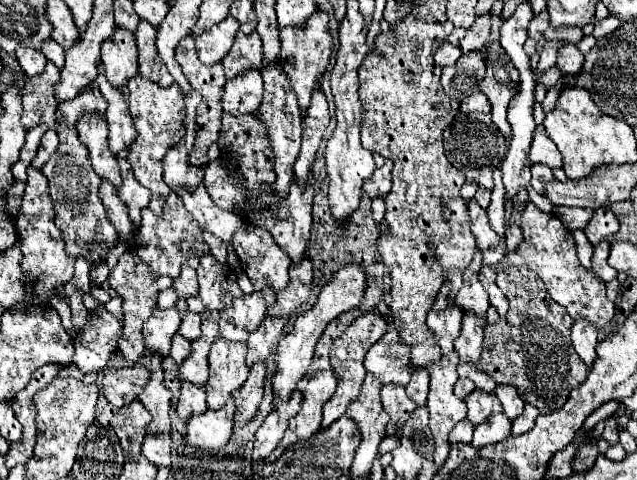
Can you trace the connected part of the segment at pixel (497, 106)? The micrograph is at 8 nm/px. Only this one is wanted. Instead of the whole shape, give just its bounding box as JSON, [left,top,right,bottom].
[479,51,519,139]

